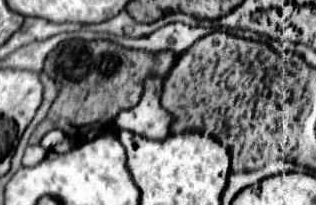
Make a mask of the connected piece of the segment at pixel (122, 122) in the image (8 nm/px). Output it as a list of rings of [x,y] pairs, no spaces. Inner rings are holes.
[[[147,79],[145,81],[145,93],[137,107],[121,111],[117,115],[115,125],[119,129],[129,129],[141,137],[149,139],[165,139],[169,135],[169,127],[173,123],[173,117],[159,105],[159,93],[161,93],[163,79]]]

